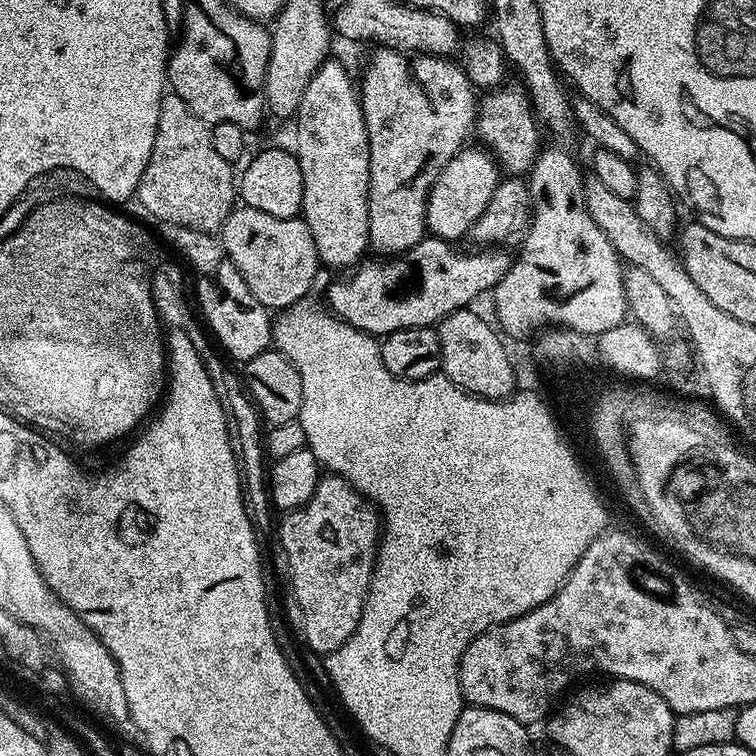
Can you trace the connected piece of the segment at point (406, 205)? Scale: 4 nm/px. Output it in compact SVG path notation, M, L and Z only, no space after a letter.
M383 46L375 49L377 52L368 60L368 69L364 72L363 80L359 83L360 105L364 111L364 121L366 122L366 134L370 142L370 186L368 187L368 243L371 251L380 258L391 258L401 256L403 252L409 252L418 242L426 239L428 223L426 222L426 206L428 205L428 195L446 162L454 158L461 148L465 147L464 140L469 135L473 135L476 127L476 113L478 111L477 89L470 79L469 73L455 59L446 56L425 56L423 54L405 54L398 52L394 48Z

